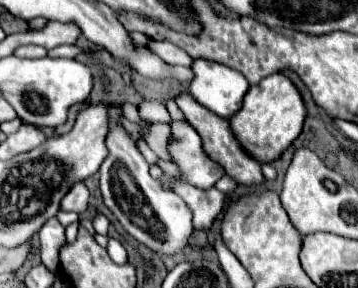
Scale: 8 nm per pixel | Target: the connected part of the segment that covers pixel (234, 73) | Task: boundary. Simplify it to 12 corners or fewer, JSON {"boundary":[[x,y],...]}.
{"boundary":[[197,58],[189,92],[221,118],[241,108],[239,70]]}

